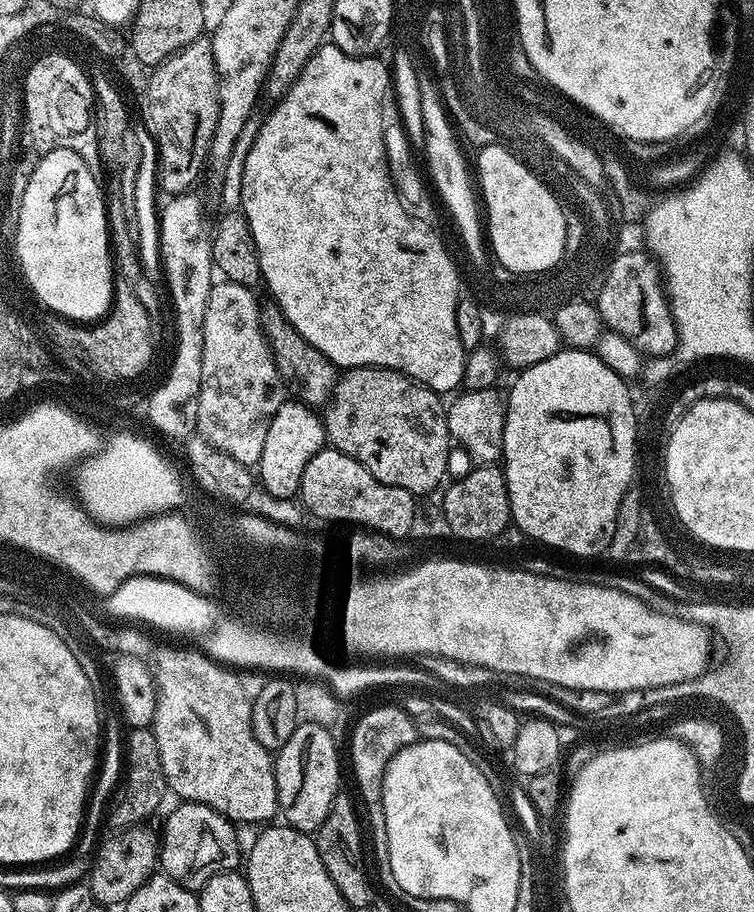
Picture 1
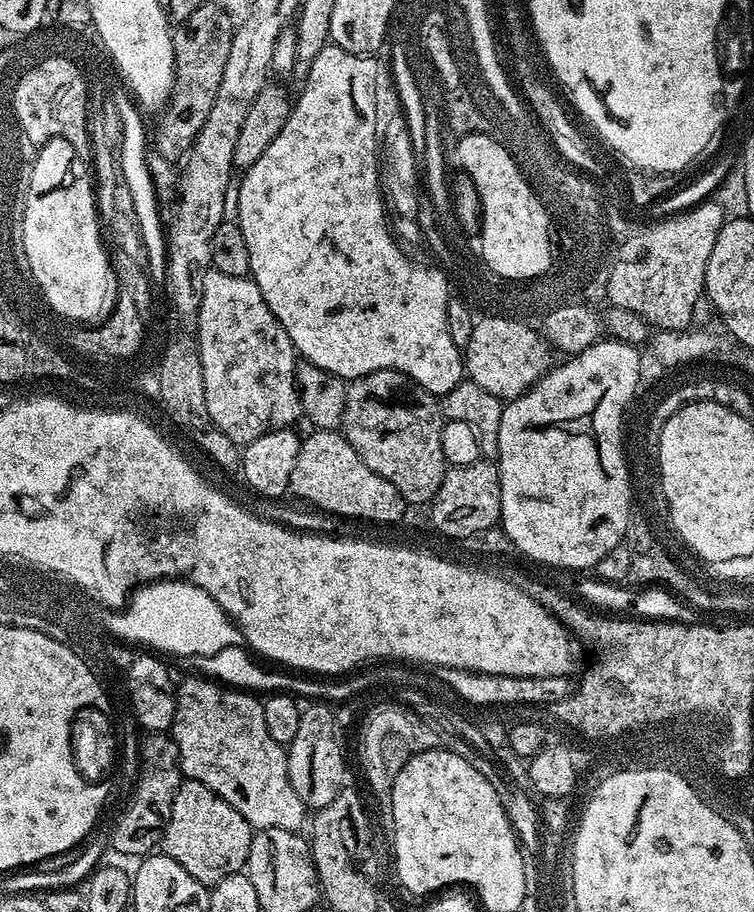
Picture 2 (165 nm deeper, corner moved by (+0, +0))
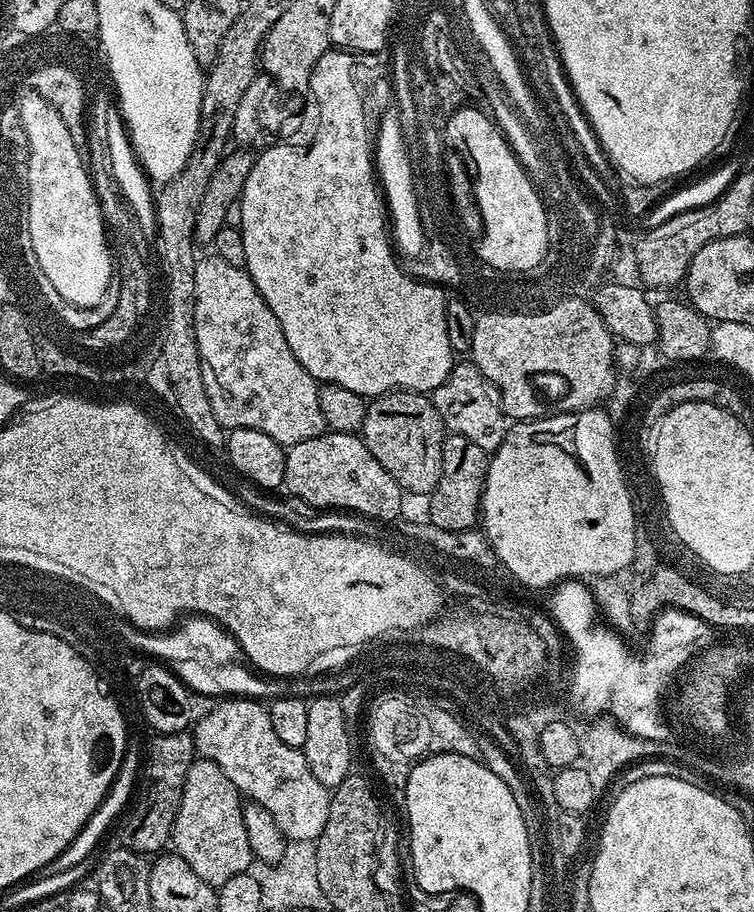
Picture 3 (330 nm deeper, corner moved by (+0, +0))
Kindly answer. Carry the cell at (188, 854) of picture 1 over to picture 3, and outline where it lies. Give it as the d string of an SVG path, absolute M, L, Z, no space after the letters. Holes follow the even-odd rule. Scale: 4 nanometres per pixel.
M197 758L190 770L186 770L186 786L182 790L182 802L178 806L170 844L175 855L182 857L202 882L217 890L230 882L230 878L253 867L254 857L250 838L246 838L242 797L234 782L222 774L222 766Z

